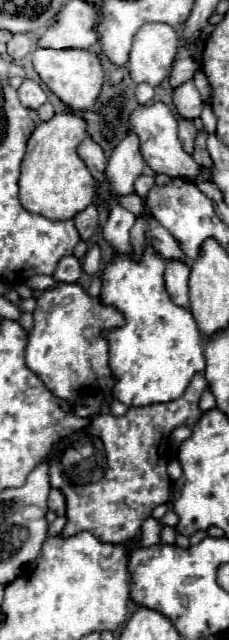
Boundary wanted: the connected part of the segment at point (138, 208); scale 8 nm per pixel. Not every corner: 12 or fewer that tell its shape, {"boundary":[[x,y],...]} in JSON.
{"boundary":[[127,195],[117,199],[119,205],[135,213],[143,211],[143,201],[139,195]]}

